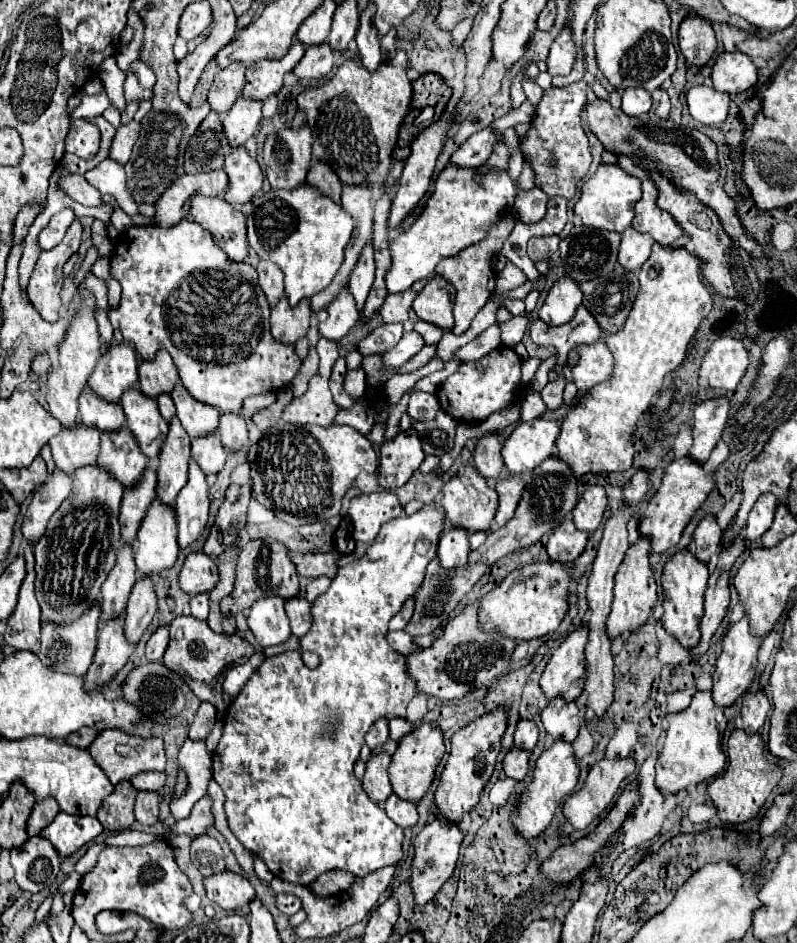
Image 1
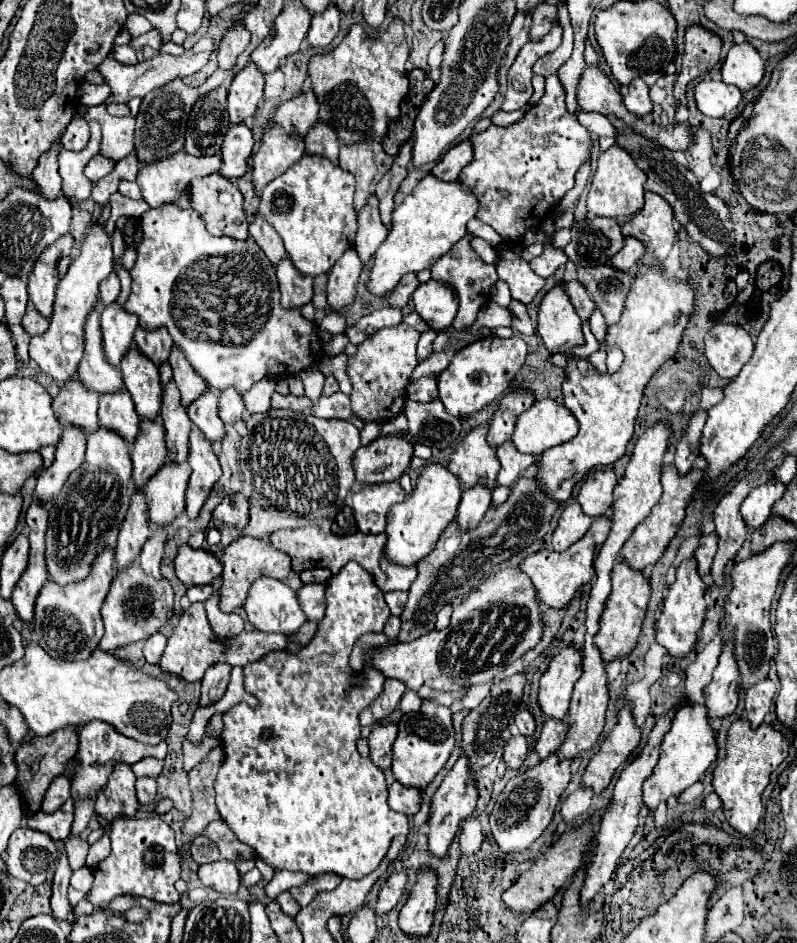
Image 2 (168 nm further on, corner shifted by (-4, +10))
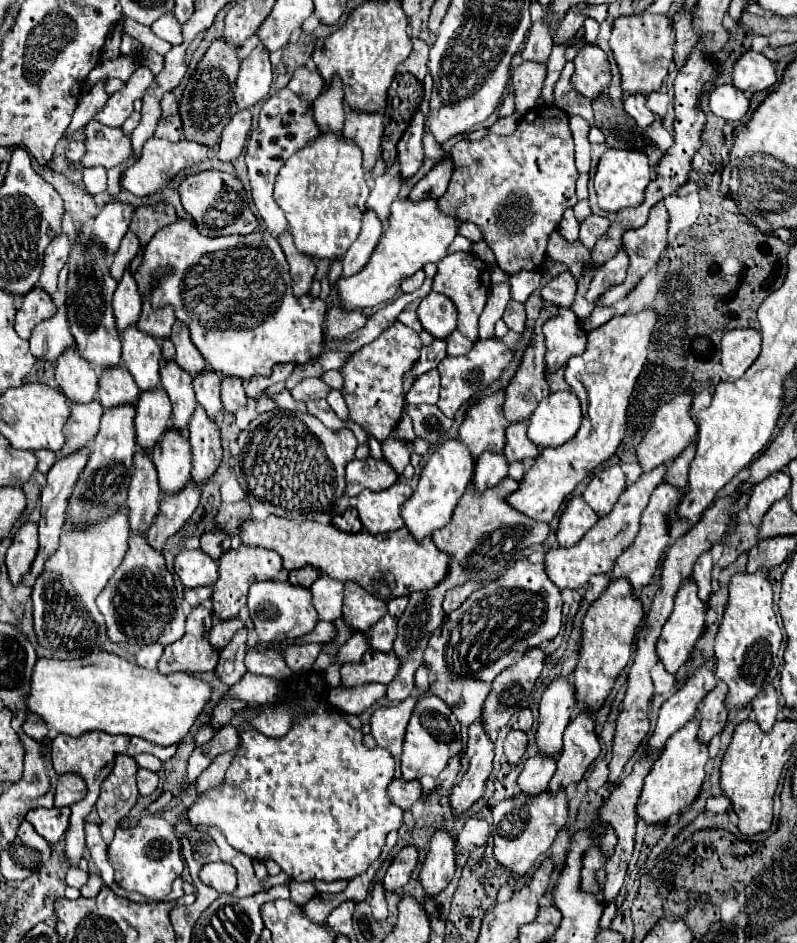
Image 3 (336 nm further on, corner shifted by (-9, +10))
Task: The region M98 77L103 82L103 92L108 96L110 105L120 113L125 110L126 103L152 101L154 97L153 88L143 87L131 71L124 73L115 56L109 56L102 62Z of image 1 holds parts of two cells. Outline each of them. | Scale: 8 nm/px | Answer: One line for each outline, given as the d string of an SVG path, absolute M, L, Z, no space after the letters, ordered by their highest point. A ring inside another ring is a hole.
M109 56L102 62L98 77L103 82L103 92L108 96L110 105L121 113L127 103L123 93L126 73L119 68L115 56Z
M131 71L126 73L126 79L123 85L123 93L127 103L152 101L154 97L153 88L146 88L138 82L138 78Z

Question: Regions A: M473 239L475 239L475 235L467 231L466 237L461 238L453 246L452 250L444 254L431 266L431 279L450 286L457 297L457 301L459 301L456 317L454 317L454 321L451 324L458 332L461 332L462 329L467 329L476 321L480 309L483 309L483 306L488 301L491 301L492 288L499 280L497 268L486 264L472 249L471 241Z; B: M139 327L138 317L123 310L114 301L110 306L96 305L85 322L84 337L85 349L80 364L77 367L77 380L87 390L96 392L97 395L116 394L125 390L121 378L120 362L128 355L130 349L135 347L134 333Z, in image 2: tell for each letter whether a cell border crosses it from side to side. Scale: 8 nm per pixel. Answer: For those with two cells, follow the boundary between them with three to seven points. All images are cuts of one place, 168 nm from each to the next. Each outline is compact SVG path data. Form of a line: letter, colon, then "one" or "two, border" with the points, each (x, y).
A: one
B: two, border (102, 307), (99, 315), (102, 355), (109, 364), (117, 368)

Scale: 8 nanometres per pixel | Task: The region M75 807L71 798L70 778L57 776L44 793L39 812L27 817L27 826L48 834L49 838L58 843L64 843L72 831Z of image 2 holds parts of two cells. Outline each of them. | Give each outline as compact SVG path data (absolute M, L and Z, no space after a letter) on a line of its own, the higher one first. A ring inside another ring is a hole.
M64 775L57 776L44 793L44 799L41 803L42 812L52 814L59 810L64 803L71 797L70 778Z
M70 797L59 810L52 812L52 814L46 814L40 809L33 816L27 817L27 826L32 830L39 830L39 832L48 834L49 838L58 843L64 843L72 831L75 807L76 804Z

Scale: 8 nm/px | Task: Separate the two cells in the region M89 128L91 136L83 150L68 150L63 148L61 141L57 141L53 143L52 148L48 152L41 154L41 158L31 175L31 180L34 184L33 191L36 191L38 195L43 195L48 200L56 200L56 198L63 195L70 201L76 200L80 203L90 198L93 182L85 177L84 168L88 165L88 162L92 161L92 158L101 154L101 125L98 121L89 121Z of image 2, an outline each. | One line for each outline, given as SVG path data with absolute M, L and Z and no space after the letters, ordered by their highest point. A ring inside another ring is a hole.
M89 121L89 128L91 136L83 150L72 151L62 147L58 158L61 195L78 203L90 198L93 187L93 182L85 177L84 168L92 158L101 154L101 125L98 121Z
M61 141L53 143L48 152L41 154L41 158L31 175L34 184L33 191L48 200L56 200L61 196L62 181L58 172L58 158L62 147Z

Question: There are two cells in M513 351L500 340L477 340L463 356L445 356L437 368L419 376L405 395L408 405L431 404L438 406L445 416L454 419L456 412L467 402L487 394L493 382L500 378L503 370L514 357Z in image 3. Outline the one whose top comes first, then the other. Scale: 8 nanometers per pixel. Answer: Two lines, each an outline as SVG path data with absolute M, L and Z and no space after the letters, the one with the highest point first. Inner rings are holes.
M477 340L473 347L463 356L445 356L437 365L440 374L439 400L436 403L449 419L454 419L456 412L467 402L487 394L493 382L500 378L503 370L514 357L513 351L500 340Z
M438 368L419 376L405 395L408 405L436 405L439 400L440 374Z

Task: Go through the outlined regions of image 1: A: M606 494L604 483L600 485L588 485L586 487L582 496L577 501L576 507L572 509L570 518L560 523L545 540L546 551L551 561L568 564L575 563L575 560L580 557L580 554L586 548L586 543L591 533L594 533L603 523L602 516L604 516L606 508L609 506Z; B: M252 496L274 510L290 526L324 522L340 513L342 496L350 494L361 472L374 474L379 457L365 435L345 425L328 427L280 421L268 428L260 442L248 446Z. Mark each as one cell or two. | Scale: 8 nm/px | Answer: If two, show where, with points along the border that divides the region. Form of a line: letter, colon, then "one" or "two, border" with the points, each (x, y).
A: two, border (570, 518), (578, 528), (590, 533)
B: one

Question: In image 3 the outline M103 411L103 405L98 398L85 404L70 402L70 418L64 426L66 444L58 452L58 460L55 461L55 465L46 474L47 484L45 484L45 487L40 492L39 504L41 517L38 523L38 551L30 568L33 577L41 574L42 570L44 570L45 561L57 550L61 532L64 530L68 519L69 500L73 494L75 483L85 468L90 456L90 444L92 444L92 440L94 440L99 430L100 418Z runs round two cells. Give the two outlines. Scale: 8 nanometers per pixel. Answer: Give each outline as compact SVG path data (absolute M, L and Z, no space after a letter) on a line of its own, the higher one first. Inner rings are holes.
M98 398L85 404L70 402L70 418L64 426L66 444L58 452L58 457L74 454L78 449L92 444L99 430L103 411Z
M90 445L84 446L74 454L58 457L55 465L51 467L49 473L46 474L47 484L40 492L40 513L41 517L38 523L38 551L33 559L30 572L33 577L39 576L44 570L45 561L57 550L58 542L60 542L61 532L64 530L68 519L69 500L73 494L75 483L86 466L86 462L90 456Z

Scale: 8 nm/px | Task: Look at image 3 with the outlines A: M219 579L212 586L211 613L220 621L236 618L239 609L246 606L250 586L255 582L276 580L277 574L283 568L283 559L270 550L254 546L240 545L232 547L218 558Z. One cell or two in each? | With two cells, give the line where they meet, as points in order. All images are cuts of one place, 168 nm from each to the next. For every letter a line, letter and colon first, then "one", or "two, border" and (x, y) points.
A: one

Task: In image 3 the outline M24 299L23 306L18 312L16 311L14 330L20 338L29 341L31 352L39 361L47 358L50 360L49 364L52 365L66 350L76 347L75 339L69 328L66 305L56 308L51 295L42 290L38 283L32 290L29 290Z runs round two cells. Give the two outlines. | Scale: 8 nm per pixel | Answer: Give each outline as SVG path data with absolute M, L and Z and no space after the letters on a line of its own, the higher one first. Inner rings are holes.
M37 283L23 300L23 306L16 311L14 318L14 330L20 338L28 340L33 328L40 322L44 322L55 313L57 309L52 297Z
M66 305L57 309L53 317L40 322L33 328L30 338L30 349L39 361L43 358L55 363L57 358L68 349L76 347L75 339L70 332L66 314Z

